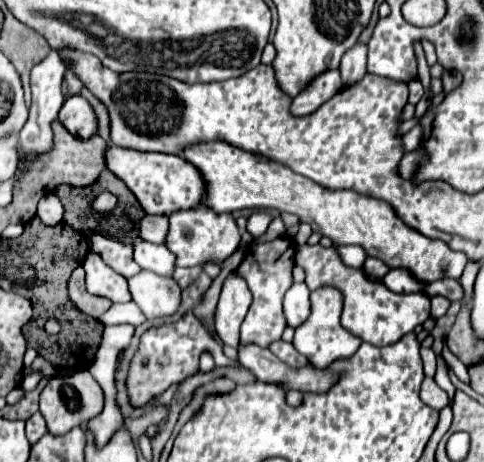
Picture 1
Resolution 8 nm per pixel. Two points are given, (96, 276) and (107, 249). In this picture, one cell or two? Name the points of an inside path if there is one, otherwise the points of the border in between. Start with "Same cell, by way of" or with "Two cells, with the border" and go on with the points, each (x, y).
Two cells, with the border (91, 254), (99, 255), (107, 263), (107, 266), (110, 266), (115, 272), (128, 279)

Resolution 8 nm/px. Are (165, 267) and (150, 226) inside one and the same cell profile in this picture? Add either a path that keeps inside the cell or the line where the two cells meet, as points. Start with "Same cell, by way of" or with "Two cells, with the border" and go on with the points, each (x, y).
Two cells, with the border (139, 238), (153, 244), (165, 245)

